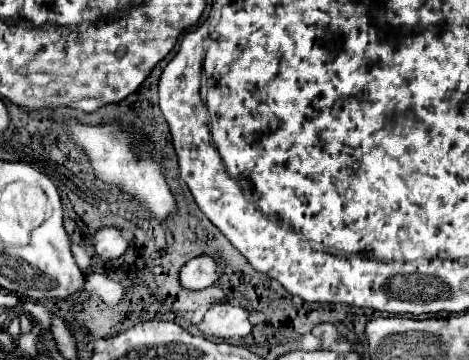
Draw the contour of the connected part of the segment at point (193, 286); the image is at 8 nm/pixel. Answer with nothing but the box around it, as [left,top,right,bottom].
[180,255,218,291]

